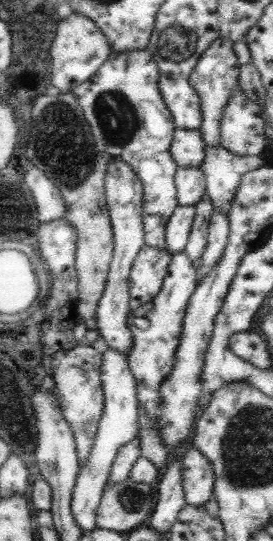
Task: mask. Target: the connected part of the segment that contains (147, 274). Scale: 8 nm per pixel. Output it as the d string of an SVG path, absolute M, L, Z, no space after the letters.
M144 244L128 276L131 310L147 305L161 291L172 255Z

